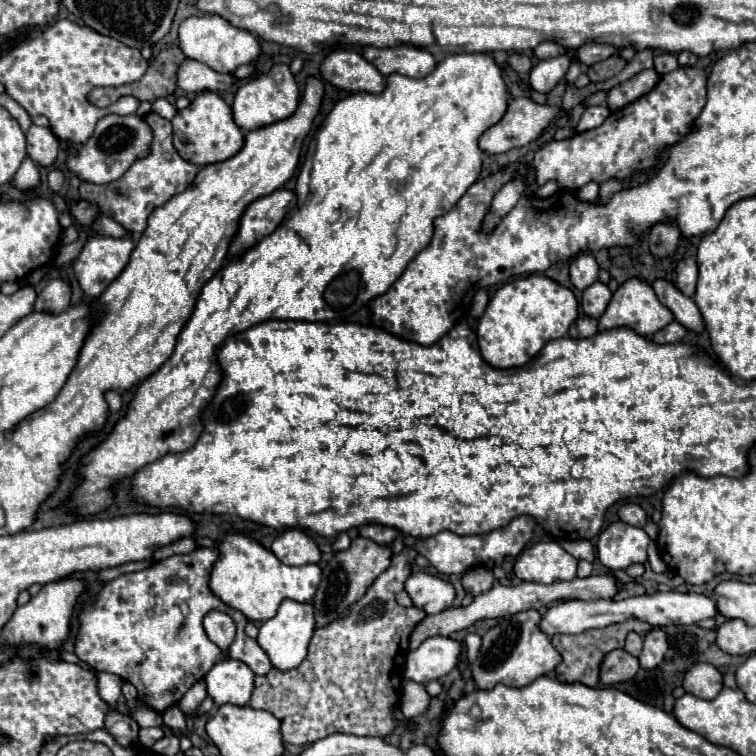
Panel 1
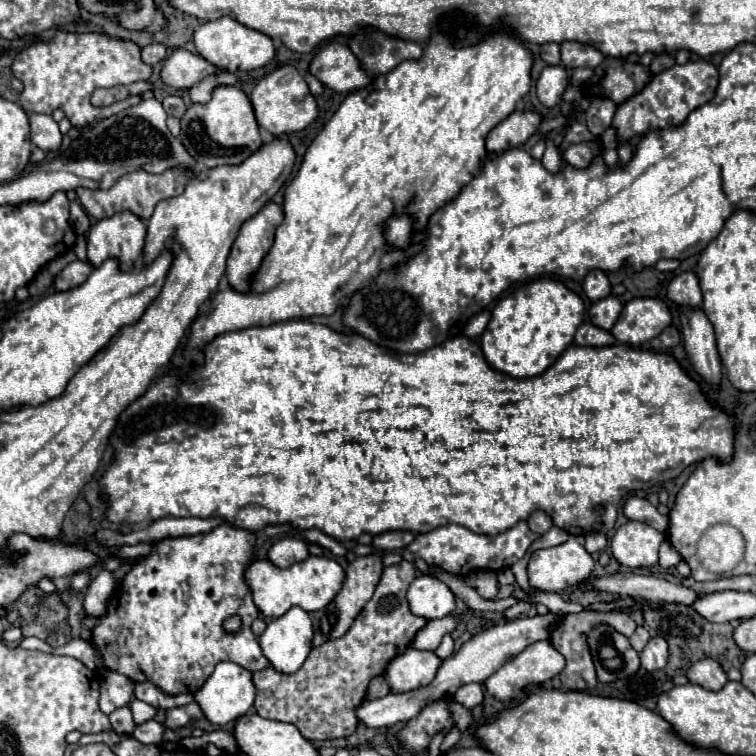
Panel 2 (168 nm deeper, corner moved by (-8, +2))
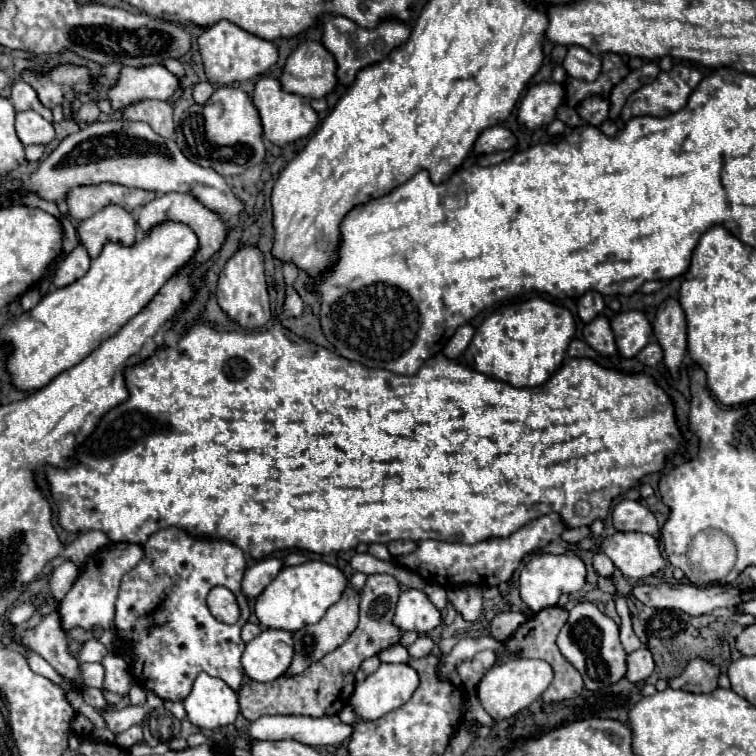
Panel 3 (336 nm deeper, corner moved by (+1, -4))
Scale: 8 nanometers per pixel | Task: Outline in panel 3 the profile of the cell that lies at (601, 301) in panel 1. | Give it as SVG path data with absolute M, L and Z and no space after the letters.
M597 316L591 324L585 326L583 336L587 344L601 356L613 356L617 352L613 332L609 328L609 320L605 316Z

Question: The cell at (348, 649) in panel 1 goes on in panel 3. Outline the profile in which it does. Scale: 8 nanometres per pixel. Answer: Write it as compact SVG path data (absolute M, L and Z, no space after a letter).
M389 574L367 576L361 604L359 604L359 626L347 638L347 642L343 646L339 646L337 650L329 652L327 656L323 656L319 662L311 664L299 676L293 676L293 678L281 676L273 682L265 682L265 684L249 680L239 690L241 714L249 722L253 722L261 716L267 716L267 714L283 714L283 716L303 714L303 716L319 718L319 716L331 714L331 706L333 706L333 714L339 714L347 706L347 700L353 692L355 672L361 666L361 662L399 642L401 630L395 628L395 624L393 624L393 614L395 614L395 604L397 604L399 594L401 594L399 582L393 576L389 576Z

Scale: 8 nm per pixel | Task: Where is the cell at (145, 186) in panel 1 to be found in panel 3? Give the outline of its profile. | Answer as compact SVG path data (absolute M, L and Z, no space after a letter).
M95 184L95 186L75 186L67 192L67 206L69 216L75 220L85 220L87 216L93 216L99 208L105 208L109 204L119 204L133 212L135 208L147 204L155 198L155 192L139 190L139 188L127 188L121 184Z

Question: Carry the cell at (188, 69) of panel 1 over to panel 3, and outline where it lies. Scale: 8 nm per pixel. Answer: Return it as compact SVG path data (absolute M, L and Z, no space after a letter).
M123 66L117 82L109 88L107 98L113 110L121 110L141 100L169 100L179 86L179 78L165 66L129 68Z

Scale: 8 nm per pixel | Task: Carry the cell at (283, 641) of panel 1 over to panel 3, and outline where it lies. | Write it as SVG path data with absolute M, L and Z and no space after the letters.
M263 630L253 638L243 656L245 676L255 682L271 682L279 678L293 658L293 634L285 630Z

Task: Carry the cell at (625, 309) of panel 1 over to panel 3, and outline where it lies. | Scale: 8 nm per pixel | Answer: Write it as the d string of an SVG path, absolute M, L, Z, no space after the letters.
M621 312L611 318L611 330L619 352L625 358L633 358L651 336L651 324L643 312Z

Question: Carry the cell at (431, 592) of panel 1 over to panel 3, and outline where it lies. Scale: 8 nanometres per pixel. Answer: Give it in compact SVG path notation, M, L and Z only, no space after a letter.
M409 588L399 596L393 624L401 632L413 630L417 634L427 634L441 624L441 612L431 604L425 592Z

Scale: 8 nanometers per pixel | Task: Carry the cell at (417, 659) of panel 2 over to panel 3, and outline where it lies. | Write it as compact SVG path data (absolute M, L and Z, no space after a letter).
M381 664L373 674L369 674L363 682L357 682L355 684L355 690L349 698L349 704L353 706L355 714L365 720L365 722L371 722L371 720L377 720L381 716L385 716L387 712L403 706L411 694L415 692L415 688L419 686L419 676L415 676L415 670L407 664Z

